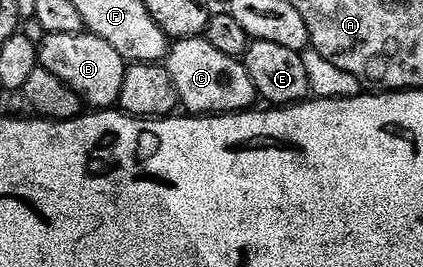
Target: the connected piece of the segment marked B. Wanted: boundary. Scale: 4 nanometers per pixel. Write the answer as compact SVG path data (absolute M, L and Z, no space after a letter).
M88 31L46 35L44 39L39 44L40 67L51 70L55 78L71 86L71 90L75 90L75 94L79 94L90 109L109 110L120 101L127 61L119 54L119 50L115 50L115 46Z

